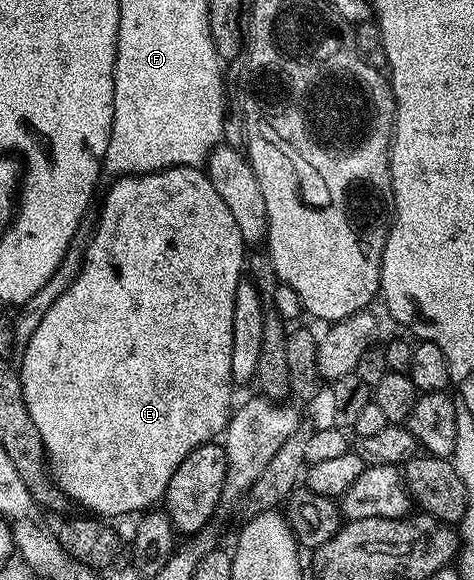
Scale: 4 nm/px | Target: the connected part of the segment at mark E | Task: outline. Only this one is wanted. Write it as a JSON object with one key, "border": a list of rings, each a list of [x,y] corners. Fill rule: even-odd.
{"border":[[[173,166],[170,170],[157,170],[153,174],[135,174],[132,176],[121,176],[116,179],[117,182],[105,194],[105,203],[101,206],[101,215],[97,218],[97,227],[93,230],[93,239],[89,242],[89,247],[85,250],[85,259],[81,262],[81,271],[73,278],[73,283],[50,304],[45,310],[45,315],[37,322],[37,327],[29,334],[29,343],[25,346],[25,351],[21,354],[21,366],[19,373],[21,375],[21,387],[23,396],[27,404],[27,412],[31,412],[31,420],[35,420],[35,428],[39,428],[39,436],[45,445],[45,452],[49,455],[49,469],[52,473],[53,480],[56,482],[62,492],[65,493],[66,499],[78,502],[81,506],[86,506],[88,513],[93,516],[100,516],[105,520],[117,520],[120,514],[133,514],[145,512],[154,504],[160,503],[165,497],[165,489],[175,476],[175,468],[195,452],[203,444],[220,439],[225,433],[226,426],[229,425],[230,417],[235,409],[233,402],[233,390],[235,383],[231,376],[231,336],[233,335],[233,297],[235,288],[243,281],[243,271],[247,266],[247,247],[243,236],[239,236],[239,227],[235,224],[231,216],[231,208],[223,204],[219,192],[215,192],[215,187],[211,184],[209,175],[204,169],[196,166]]]}

